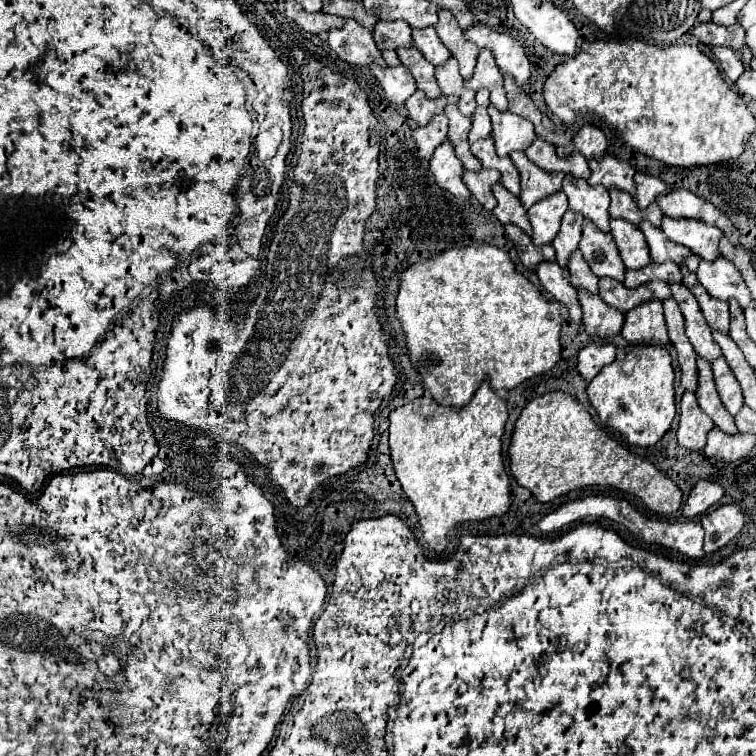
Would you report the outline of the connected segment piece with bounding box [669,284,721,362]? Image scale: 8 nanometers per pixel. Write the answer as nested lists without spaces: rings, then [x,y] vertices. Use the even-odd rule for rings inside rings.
[[[669,284],[669,288],[671,288],[671,296],[679,304],[679,310],[685,318],[685,334],[693,344],[695,352],[709,362],[719,358],[721,350],[717,348],[717,342],[709,332],[709,324],[705,324],[705,318],[699,310],[695,296],[683,284]]]

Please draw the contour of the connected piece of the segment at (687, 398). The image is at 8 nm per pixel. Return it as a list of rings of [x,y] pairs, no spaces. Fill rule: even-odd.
[[[685,392],[679,402],[677,442],[687,450],[703,450],[705,438],[711,428],[713,420],[705,412],[701,412],[697,396],[693,392]]]

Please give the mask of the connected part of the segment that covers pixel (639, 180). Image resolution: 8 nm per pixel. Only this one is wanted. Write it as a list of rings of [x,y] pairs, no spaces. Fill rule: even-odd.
[[[645,172],[635,174],[635,200],[641,210],[645,210],[651,202],[657,200],[657,196],[661,196],[665,192],[667,192],[667,186],[657,176],[651,176]]]

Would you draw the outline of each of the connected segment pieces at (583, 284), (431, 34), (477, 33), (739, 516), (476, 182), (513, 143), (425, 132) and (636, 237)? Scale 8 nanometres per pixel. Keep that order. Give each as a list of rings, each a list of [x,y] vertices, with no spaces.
[[[575,250],[573,256],[569,256],[569,280],[575,288],[585,288],[591,294],[597,294],[597,282],[599,278],[591,272],[587,262],[581,256],[581,250]]]
[[[421,28],[421,30],[413,30],[413,44],[415,48],[421,50],[421,54],[433,64],[443,64],[451,52],[445,48],[445,44],[439,40],[439,36],[435,34],[435,28]]]
[[[473,24],[473,28],[465,30],[465,38],[471,40],[477,46],[485,46],[493,52],[495,62],[499,66],[499,70],[505,74],[513,74],[515,82],[523,88],[529,82],[531,70],[529,70],[529,60],[521,48],[521,44],[511,38],[509,34],[497,32],[493,28],[489,28],[487,24]]]
[[[725,504],[701,518],[705,528],[705,552],[711,554],[731,542],[745,526],[745,512],[735,504]]]
[[[481,168],[481,172],[463,172],[463,182],[471,190],[471,194],[487,208],[495,208],[495,196],[491,192],[491,186],[499,182],[499,172],[493,168]]]
[[[489,104],[489,116],[491,116],[491,136],[495,140],[495,150],[499,156],[507,156],[511,150],[527,150],[527,146],[533,142],[533,124],[513,112],[499,112]]]
[[[443,114],[433,116],[433,120],[425,126],[417,126],[413,130],[413,140],[423,158],[431,158],[433,150],[447,138],[447,118]]]
[[[611,218],[611,236],[617,244],[617,250],[621,254],[625,268],[637,270],[651,262],[645,236],[637,226],[629,224],[627,220]]]

